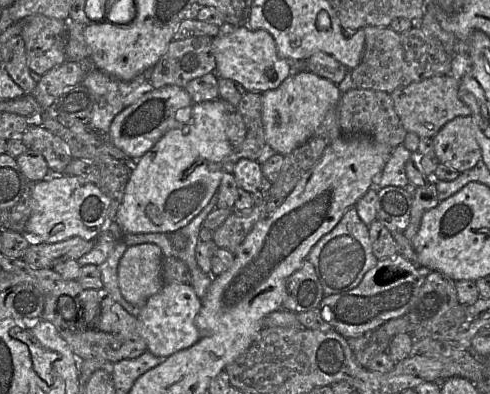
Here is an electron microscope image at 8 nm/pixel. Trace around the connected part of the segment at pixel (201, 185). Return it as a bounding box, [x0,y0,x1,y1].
[115,100,230,234]

